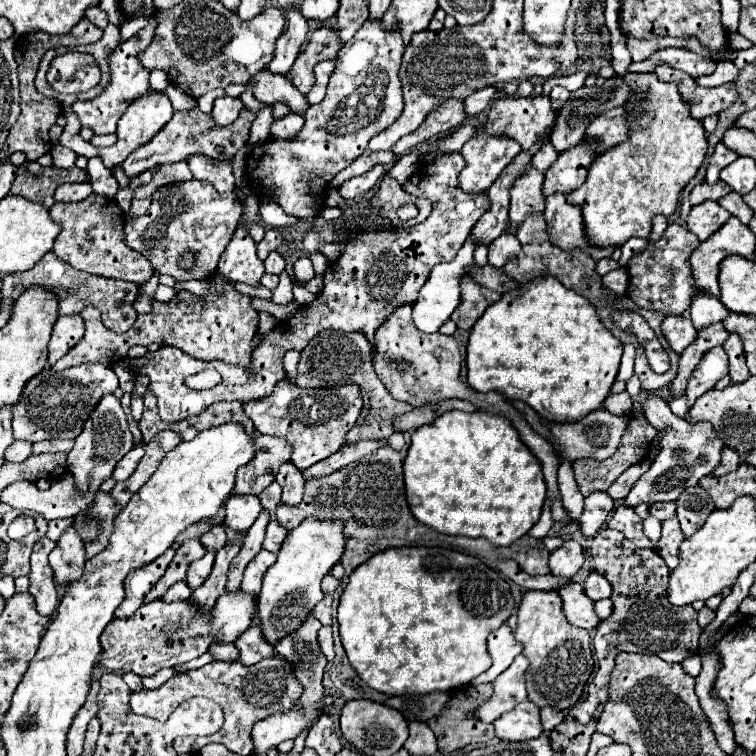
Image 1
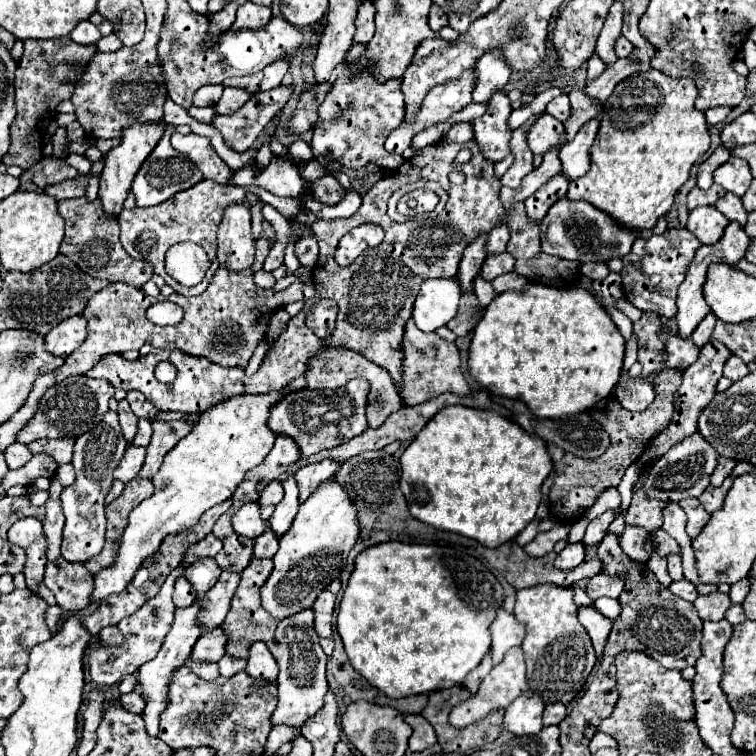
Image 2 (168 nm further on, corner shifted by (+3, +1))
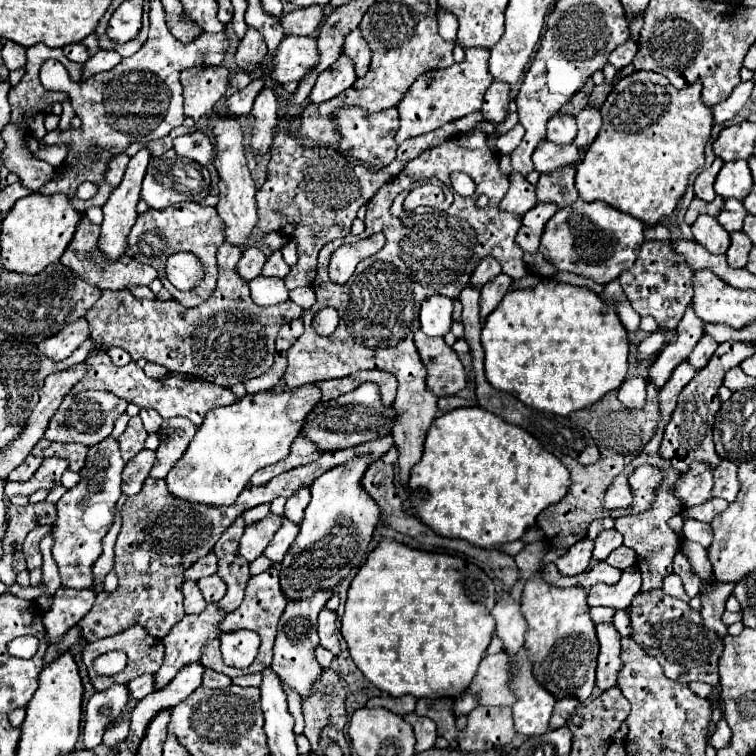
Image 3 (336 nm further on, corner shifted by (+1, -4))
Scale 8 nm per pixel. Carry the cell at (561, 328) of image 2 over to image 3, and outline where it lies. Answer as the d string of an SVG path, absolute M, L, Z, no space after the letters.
M542 280L542 282L538 282L534 288L512 290L512 292L508 292L508 294L504 296L502 304L498 304L498 308L496 308L496 310L486 318L486 322L484 322L484 328L482 328L482 346L484 346L484 350L486 350L486 360L484 360L486 378L488 378L488 382L490 382L496 390L504 390L504 392L516 396L518 400L522 400L526 406L532 406L532 408L536 408L536 410L552 412L552 414L558 414L558 416L568 416L570 412L582 410L582 408L598 402L606 392L620 388L620 384L624 382L626 370L628 370L628 348L630 348L630 342L628 342L628 332L626 332L626 328L622 326L616 310L614 310L604 298L600 298L598 294L594 294L594 292L588 290L588 288L576 288L576 286L570 286L570 284L556 282L556 280Z

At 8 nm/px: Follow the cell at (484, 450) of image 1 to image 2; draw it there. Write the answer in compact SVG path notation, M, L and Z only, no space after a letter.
M448 407L444 411L438 411L434 415L434 419L428 421L426 427L406 447L406 451L400 457L400 465L402 465L400 489L402 489L402 493L404 493L406 501L408 501L408 507L410 507L412 517L416 517L418 521L422 521L426 525L432 525L432 527L436 527L440 531L452 531L452 533L460 533L464 537L476 539L478 543L482 543L486 547L500 547L502 543L512 541L536 517L536 509L540 505L540 485L548 477L548 473L552 471L552 459L546 453L544 441L540 441L538 437L526 433L518 423L512 423L512 421L504 419L496 411L480 411L480 409L468 409L468 407Z

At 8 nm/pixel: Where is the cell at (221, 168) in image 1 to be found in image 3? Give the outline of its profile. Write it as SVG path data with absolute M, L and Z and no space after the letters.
M190 132L190 134L176 138L174 150L178 152L178 156L196 160L202 166L206 166L214 154L214 146L210 144L210 136L206 136L202 132Z

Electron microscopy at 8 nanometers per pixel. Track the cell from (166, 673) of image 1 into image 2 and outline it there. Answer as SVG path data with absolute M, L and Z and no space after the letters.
M132 691L132 693L128 693L128 695L122 695L120 701L124 703L124 707L128 707L128 711L138 713L138 715L144 711L144 703L146 703L144 695L138 693L138 691Z

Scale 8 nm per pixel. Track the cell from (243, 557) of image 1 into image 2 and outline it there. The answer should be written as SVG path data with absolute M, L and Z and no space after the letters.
M222 571L218 583L208 593L204 593L204 603L202 603L202 613L200 613L200 623L204 625L204 631L224 623L226 613L230 609L230 599L238 583L240 583L240 573Z

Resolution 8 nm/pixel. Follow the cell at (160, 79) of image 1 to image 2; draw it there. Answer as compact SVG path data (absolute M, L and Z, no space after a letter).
M166 97L166 103L164 103L164 121L172 125L188 125L188 127L196 123L196 119L192 119L188 111L176 105L170 97Z

